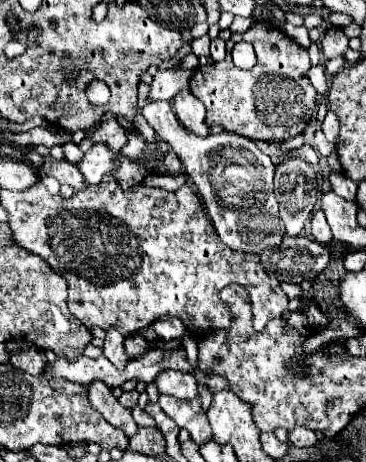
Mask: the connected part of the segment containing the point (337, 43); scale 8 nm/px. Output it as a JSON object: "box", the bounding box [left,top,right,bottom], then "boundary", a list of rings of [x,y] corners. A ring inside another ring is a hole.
{"box":[322,24,348,58],"boundary":[[[330,24],[324,38],[322,38],[322,54],[324,58],[336,58],[342,56],[348,50],[348,36],[344,34],[344,26]]]}

